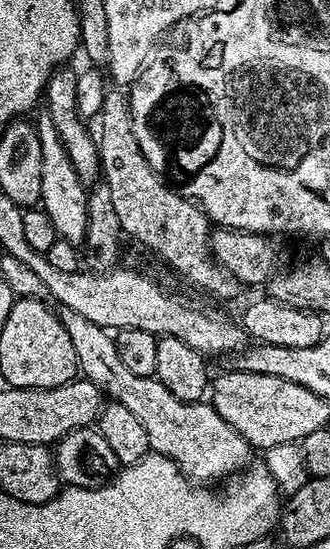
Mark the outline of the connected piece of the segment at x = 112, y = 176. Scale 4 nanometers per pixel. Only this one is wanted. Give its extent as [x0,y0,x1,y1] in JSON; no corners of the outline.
[96,88,240,301]

